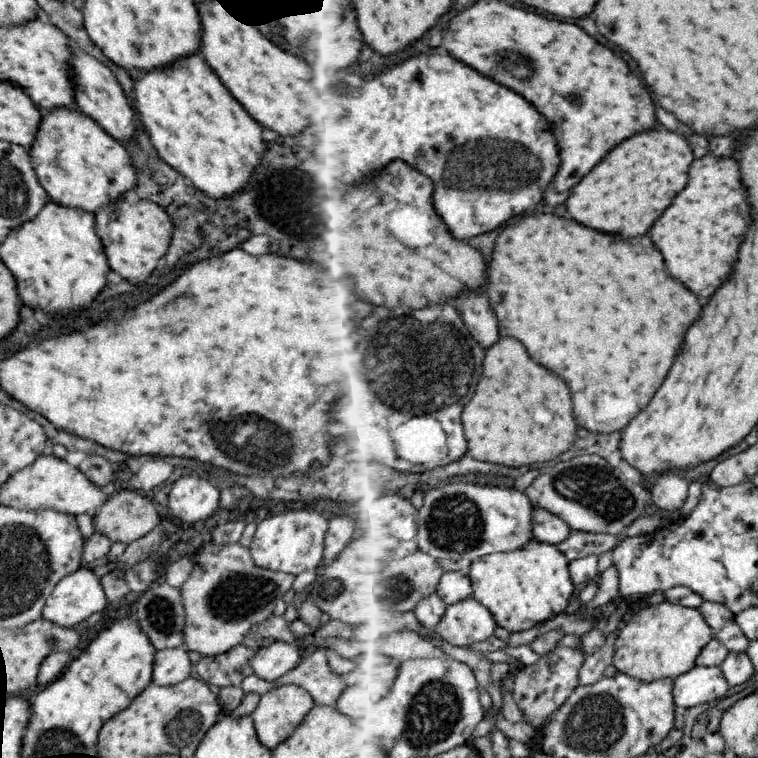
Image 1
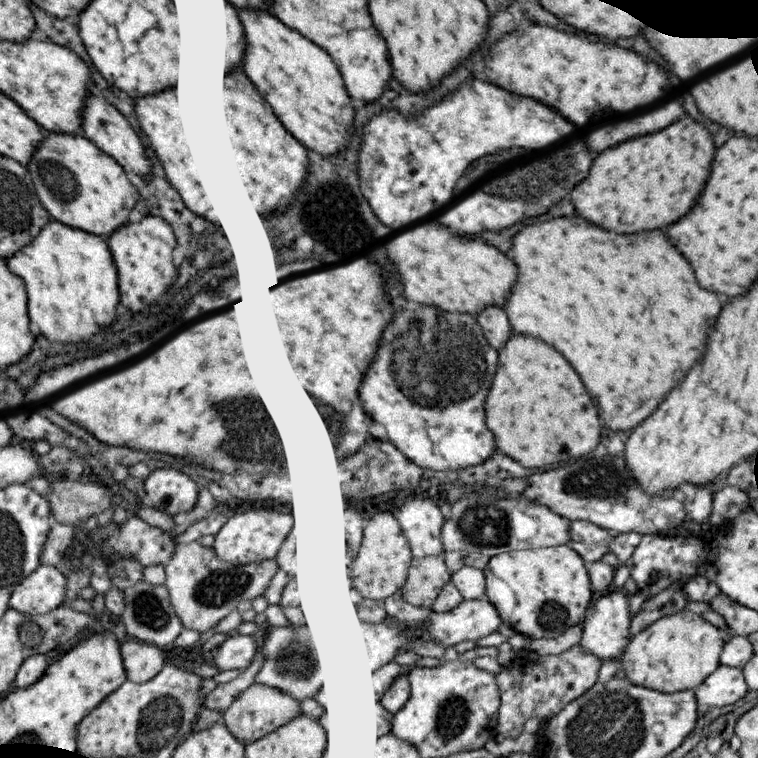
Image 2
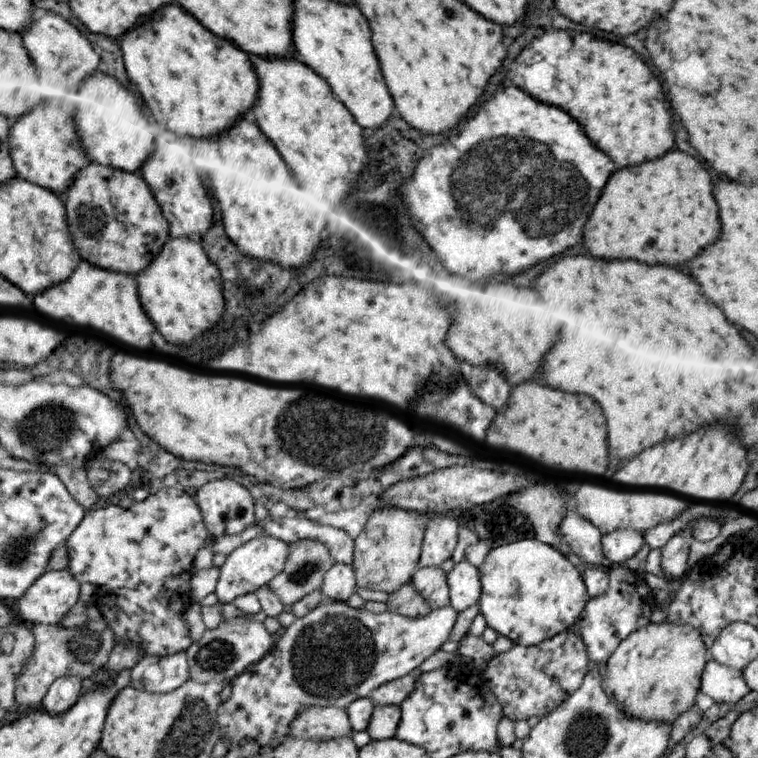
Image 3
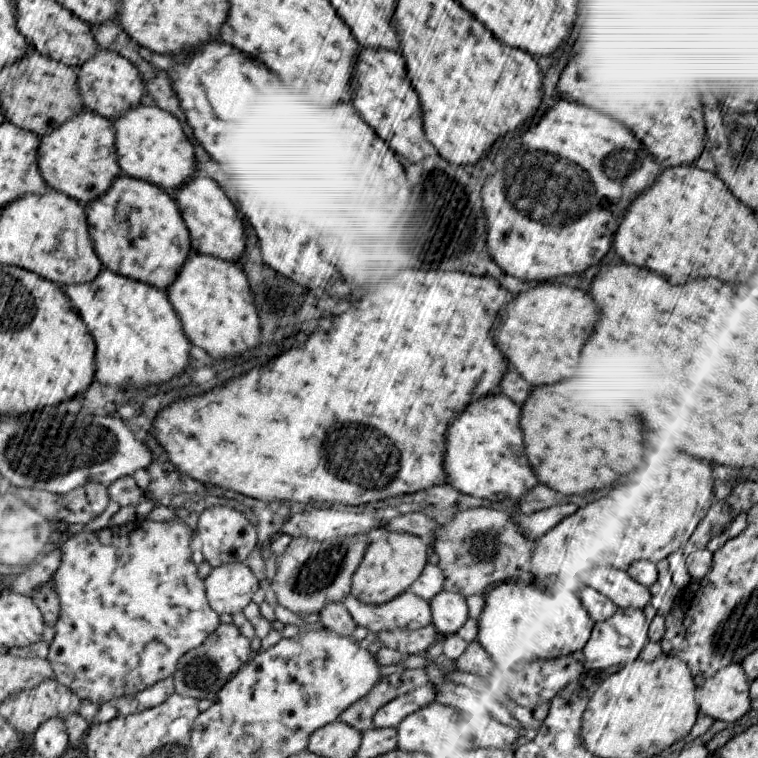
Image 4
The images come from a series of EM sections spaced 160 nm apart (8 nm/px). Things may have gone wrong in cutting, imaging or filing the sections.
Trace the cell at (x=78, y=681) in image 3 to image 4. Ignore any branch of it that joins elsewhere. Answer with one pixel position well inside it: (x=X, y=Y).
(x=52, y=741)

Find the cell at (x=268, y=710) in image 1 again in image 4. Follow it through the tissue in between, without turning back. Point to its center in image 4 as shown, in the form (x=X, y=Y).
(x=341, y=741)

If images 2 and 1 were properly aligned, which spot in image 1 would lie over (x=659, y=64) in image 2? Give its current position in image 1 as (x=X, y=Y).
(x=625, y=46)

